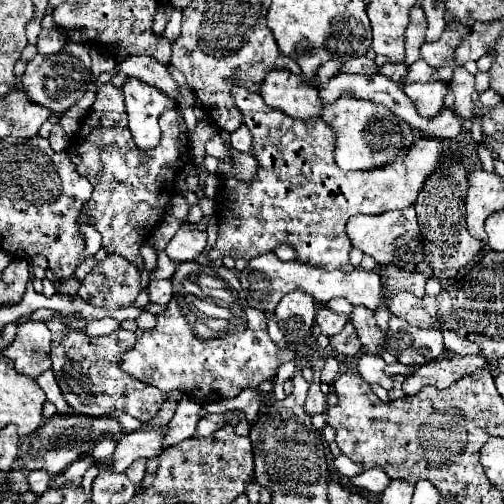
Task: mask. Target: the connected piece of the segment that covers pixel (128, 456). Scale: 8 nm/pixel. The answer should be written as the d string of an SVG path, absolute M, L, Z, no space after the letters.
M149 427L149 429L125 433L119 439L119 445L113 455L115 471L125 471L139 457L149 459L149 457L161 455L165 433L167 433L167 427Z

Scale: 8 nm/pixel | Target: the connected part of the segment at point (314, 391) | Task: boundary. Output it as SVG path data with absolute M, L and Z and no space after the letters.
M319 379L311 381L311 387L309 387L309 395L307 395L307 401L305 401L305 409L309 411L311 417L315 415L321 415L327 411L327 397L321 393L321 387L319 387Z

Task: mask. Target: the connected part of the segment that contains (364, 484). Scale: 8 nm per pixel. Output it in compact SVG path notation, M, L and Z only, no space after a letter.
M373 467L373 469L365 469L363 473L359 473L357 477L351 479L351 483L355 487L361 487L361 489L367 489L371 493L381 493L383 489L387 489L387 483L391 483L391 479L387 477L387 473L379 467Z

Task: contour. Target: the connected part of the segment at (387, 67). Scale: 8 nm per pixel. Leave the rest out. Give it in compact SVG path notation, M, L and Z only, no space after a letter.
M385 63L381 69L379 69L381 75L387 75L389 79L393 79L395 83L401 81L401 77L407 73L407 65L405 63Z

